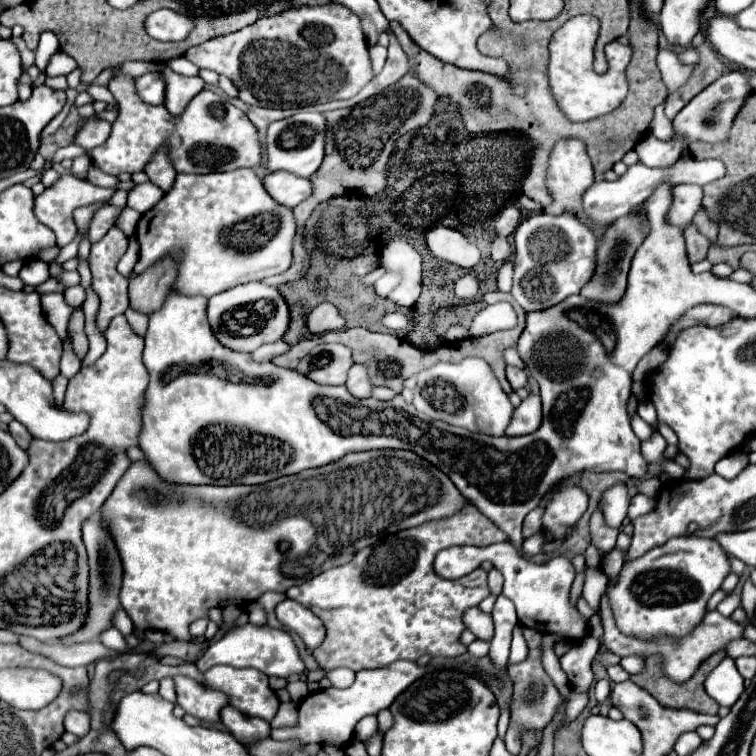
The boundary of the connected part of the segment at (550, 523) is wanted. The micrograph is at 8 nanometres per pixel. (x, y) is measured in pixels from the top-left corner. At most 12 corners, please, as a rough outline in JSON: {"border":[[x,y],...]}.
{"border":[[560,484],[544,506],[542,526],[562,540],[588,508],[580,486]]}

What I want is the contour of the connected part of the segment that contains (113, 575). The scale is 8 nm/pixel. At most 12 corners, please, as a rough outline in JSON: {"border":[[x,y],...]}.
{"border":[[98,518],[82,526],[90,614],[62,642],[98,640],[120,606],[122,562]]}

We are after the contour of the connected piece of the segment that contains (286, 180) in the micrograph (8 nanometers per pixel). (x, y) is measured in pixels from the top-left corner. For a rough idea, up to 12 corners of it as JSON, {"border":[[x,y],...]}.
{"border":[[270,172],[268,194],[294,208],[312,194],[312,182],[292,172]]}

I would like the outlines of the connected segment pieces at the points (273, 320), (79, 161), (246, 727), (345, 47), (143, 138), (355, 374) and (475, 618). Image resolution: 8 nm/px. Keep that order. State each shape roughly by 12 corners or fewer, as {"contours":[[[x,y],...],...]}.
{"contours":[[[248,282],[208,300],[216,338],[254,352],[280,340],[290,308]],[[86,154],[74,158],[72,174],[82,176],[88,172],[90,158]],[[232,706],[220,720],[244,744],[270,736],[270,724]],[[292,8],[184,54],[248,106],[356,96],[358,16]],[[132,76],[120,114],[90,150],[106,174],[144,170],[160,146],[178,172],[254,168],[256,126],[212,90],[182,116],[142,102]],[[364,364],[348,372],[346,388],[356,398],[372,396],[372,382]],[[478,606],[468,608],[464,626],[480,640],[492,640],[492,616]]]}

